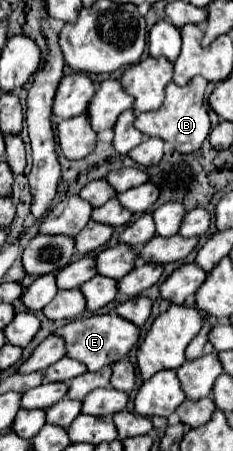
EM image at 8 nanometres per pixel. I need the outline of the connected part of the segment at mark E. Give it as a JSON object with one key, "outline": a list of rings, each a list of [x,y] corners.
{"outline":[[[115,312],[113,314],[103,314],[103,316],[95,314],[95,316],[89,316],[89,318],[69,322],[63,328],[59,328],[55,334],[65,338],[67,356],[83,362],[91,372],[97,372],[103,366],[111,366],[111,364],[119,362],[119,358],[127,356],[129,350],[139,340],[139,328],[129,320],[123,320]]]}

